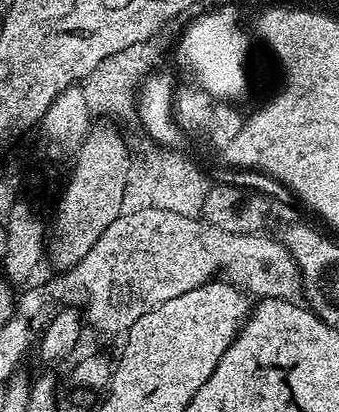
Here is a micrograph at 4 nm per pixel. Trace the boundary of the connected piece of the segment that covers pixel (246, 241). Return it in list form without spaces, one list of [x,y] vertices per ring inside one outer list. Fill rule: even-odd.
[[[164,209],[120,215],[86,253],[86,258],[60,275],[62,293],[68,303],[77,300],[84,289],[87,322],[89,319],[102,331],[120,333],[126,333],[147,311],[204,285],[217,275],[223,275],[231,284],[255,298],[278,298],[281,301],[302,298],[305,308],[312,310],[315,302],[312,301],[313,280],[309,280],[309,272],[301,273],[292,253],[281,240],[265,235],[222,231],[198,217]]]

